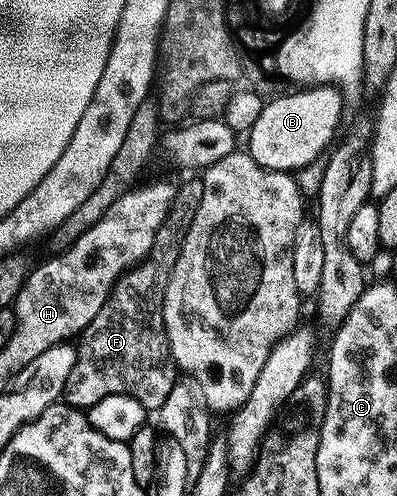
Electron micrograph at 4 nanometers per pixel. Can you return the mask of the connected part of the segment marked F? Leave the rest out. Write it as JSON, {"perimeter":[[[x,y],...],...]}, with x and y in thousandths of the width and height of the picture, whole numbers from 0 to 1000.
{"perimeter":[[[506,359],[469,361],[446,371],[438,401],[428,409],[413,446],[393,462],[388,490],[378,496],[375,512],[363,522],[335,532],[307,548],[277,581],[277,595],[262,607],[262,615],[242,639],[207,667],[191,683],[191,732],[166,762],[166,774],[156,784],[154,802],[179,821],[219,825],[247,813],[275,794],[317,794],[322,800],[353,808],[353,817],[368,821],[370,831],[388,833],[413,817],[423,792],[443,766],[443,742],[428,720],[428,698],[418,677],[418,657],[408,637],[408,609],[418,589],[418,569],[443,534],[443,518],[453,518],[458,488],[469,476],[469,464],[479,458],[484,438],[494,438],[494,421],[504,421],[504,397],[514,397],[514,373]]]}

